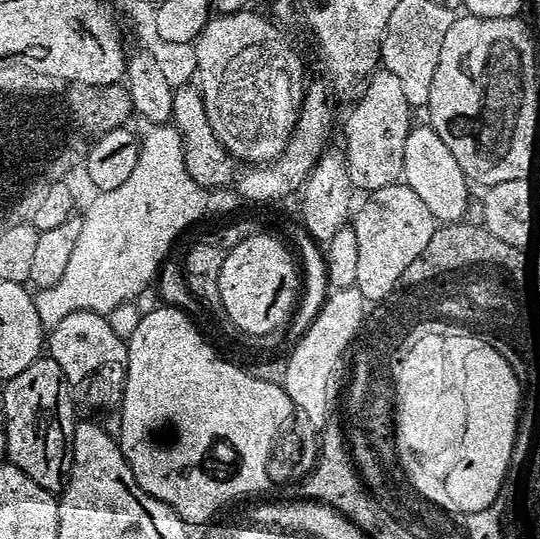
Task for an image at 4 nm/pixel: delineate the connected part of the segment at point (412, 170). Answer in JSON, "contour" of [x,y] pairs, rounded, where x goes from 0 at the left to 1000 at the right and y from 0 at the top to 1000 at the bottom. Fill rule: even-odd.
{"contour":[[[793,232],[761,234],[748,262],[748,291],[743,330],[785,373],[785,380],[802,395],[806,408],[820,416],[839,416],[863,391],[863,323],[844,306],[844,291],[830,284],[830,269]]]}

